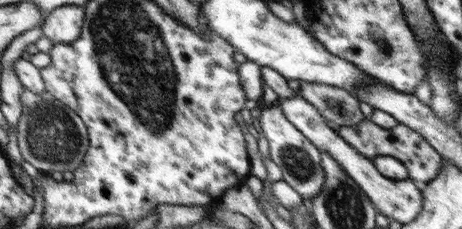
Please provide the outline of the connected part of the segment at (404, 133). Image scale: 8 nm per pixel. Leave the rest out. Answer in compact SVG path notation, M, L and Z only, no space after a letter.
M363 119L356 126L336 126L334 130L350 146L354 147L367 159L390 156L399 160L406 168L410 180L417 185L423 185L432 180L441 171L441 156L428 144L420 134L410 130L407 126L397 123L389 129L377 127L372 121Z

